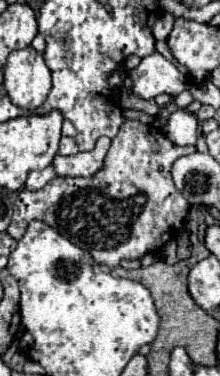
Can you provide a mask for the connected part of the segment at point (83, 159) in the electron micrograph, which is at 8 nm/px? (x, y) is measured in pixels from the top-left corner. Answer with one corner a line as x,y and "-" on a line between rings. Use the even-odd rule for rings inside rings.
101,136
91,152
77,152
73,156
55,156
53,168
57,176
93,176
103,166
103,158
107,154
111,140

